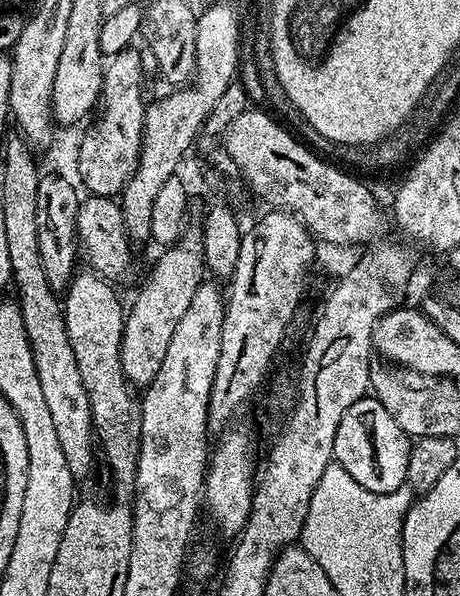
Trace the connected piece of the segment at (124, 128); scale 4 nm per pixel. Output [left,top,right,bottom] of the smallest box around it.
[81,49,146,197]

